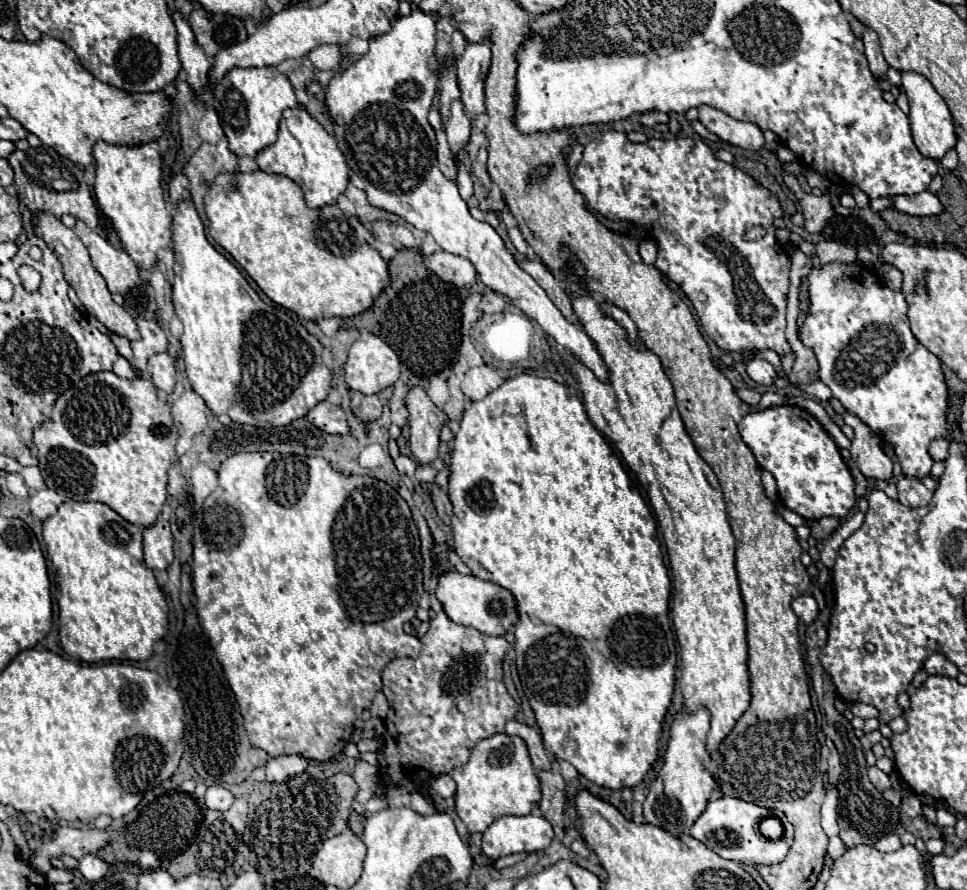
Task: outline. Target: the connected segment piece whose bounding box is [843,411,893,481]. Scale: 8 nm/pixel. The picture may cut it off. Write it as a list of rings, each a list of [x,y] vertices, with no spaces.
[[[849,411],[843,415],[843,421],[847,425],[851,425],[855,431],[849,453],[857,461],[861,473],[865,477],[877,479],[877,481],[891,479],[893,477],[893,463],[883,453],[883,449],[879,445],[879,437],[875,433],[871,433],[869,427],[865,423],[861,423],[861,419],[857,419],[857,415],[853,415]]]

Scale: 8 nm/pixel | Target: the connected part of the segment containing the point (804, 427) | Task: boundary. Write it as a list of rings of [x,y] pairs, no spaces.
[[[789,403],[753,411],[741,419],[739,433],[753,451],[759,467],[775,477],[781,503],[787,509],[809,521],[821,517],[843,519],[853,509],[855,495],[849,467],[835,441],[811,413]]]

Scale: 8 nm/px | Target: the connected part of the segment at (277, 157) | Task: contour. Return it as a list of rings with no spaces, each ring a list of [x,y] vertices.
[[[303,107],[283,111],[283,117],[279,121],[277,141],[265,147],[255,159],[261,171],[277,173],[293,179],[303,189],[305,203],[311,209],[335,205],[337,197],[345,193],[349,183],[349,167],[337,147],[337,141]]]

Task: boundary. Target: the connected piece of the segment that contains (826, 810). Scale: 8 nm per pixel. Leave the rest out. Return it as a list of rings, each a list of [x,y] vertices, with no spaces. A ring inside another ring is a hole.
[[[826,784],[825,790],[825,801],[821,805],[821,827],[829,837],[833,837],[839,833],[839,825],[837,825],[838,790],[830,784]]]

